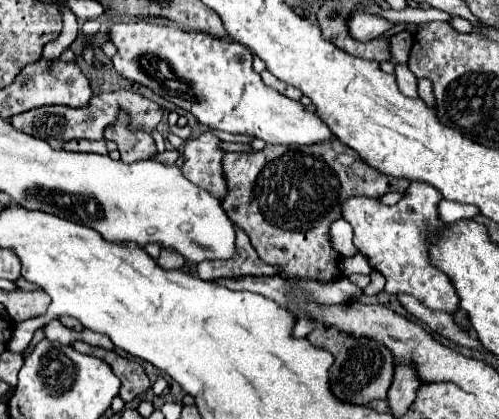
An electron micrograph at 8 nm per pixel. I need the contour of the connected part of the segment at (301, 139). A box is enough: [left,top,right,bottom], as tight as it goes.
[111,19,335,145]

